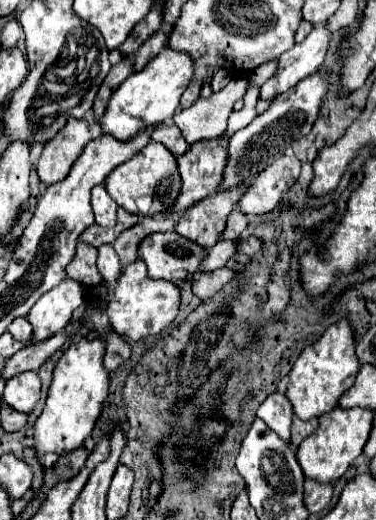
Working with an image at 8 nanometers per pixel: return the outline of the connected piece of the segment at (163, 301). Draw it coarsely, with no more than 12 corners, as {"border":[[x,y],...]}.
{"border":[[129,263],[105,309],[125,339],[159,335],[179,289]]}

